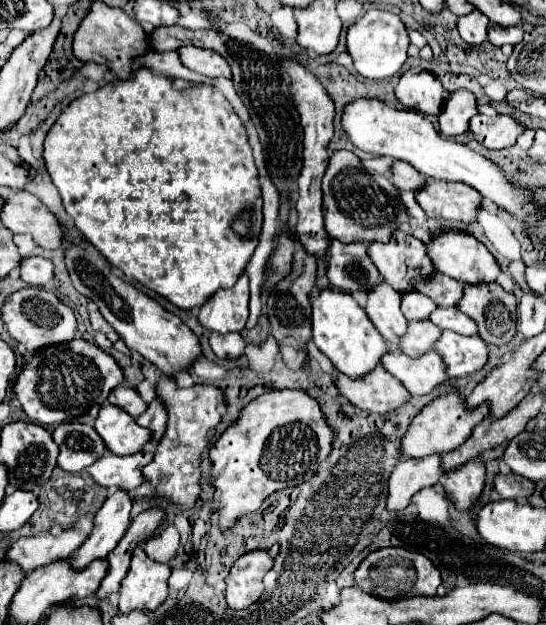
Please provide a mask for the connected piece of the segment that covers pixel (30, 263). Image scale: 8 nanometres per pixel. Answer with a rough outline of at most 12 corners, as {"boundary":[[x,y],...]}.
{"boundary":[[27,257],[19,265],[21,279],[43,287],[53,279],[53,263]]}

